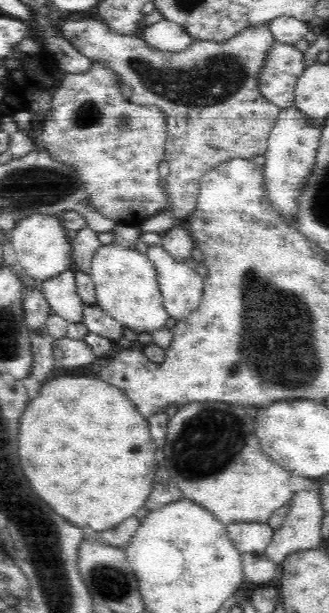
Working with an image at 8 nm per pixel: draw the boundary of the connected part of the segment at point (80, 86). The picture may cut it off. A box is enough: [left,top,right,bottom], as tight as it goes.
[39,63,170,227]

